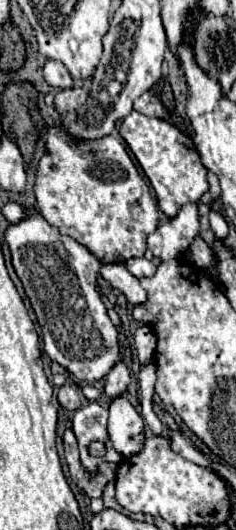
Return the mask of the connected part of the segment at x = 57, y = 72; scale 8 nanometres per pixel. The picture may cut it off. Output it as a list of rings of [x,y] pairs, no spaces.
[[[47,60],[45,68],[43,68],[43,78],[49,86],[53,88],[71,88],[73,86],[73,78],[71,74],[65,70],[65,66],[57,60]]]

